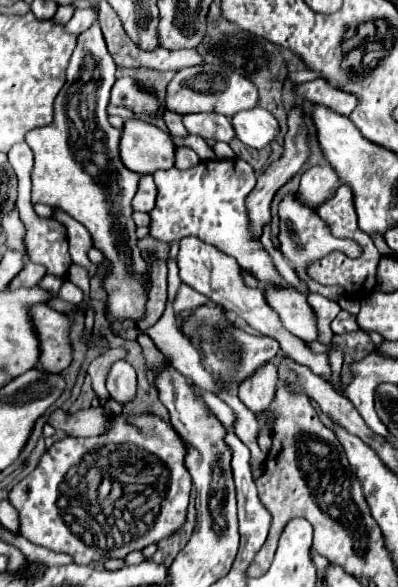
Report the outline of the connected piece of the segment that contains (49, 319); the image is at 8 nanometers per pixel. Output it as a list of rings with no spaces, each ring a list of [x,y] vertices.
[[[35,305],[31,317],[41,341],[41,357],[37,367],[47,367],[51,373],[59,373],[71,365],[71,319],[65,313],[51,309],[49,305]]]

